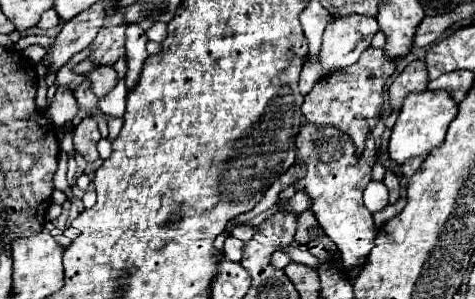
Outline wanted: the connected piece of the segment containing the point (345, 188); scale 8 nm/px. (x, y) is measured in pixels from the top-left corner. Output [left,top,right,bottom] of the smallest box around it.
[297,124,377,272]

